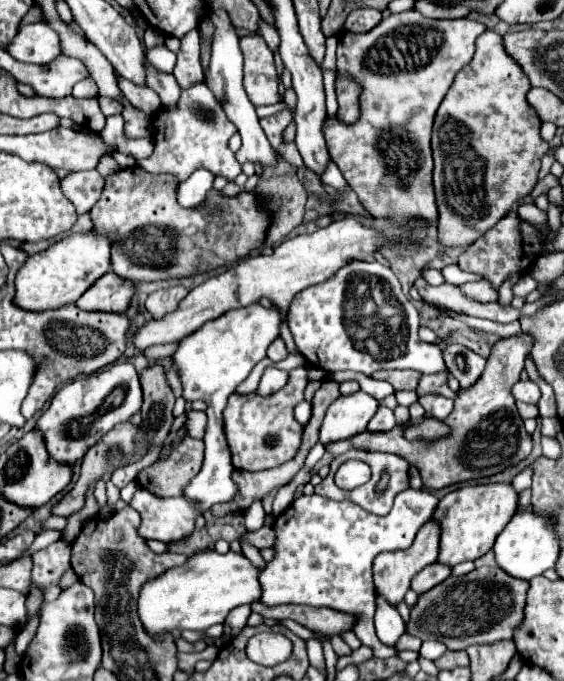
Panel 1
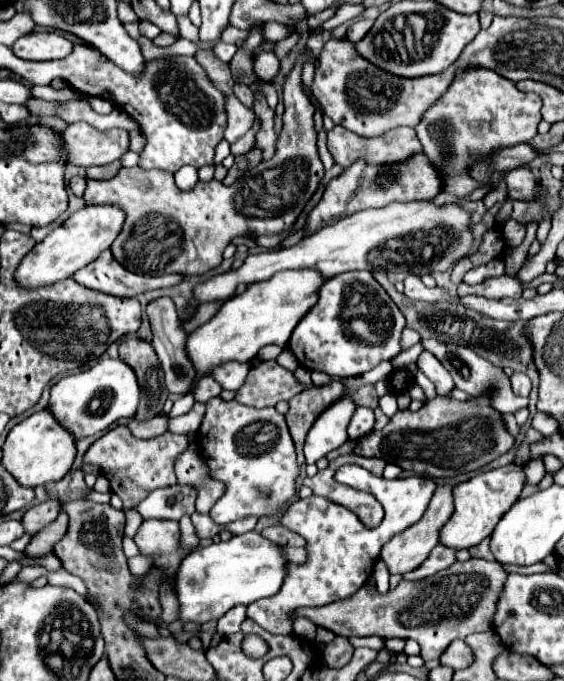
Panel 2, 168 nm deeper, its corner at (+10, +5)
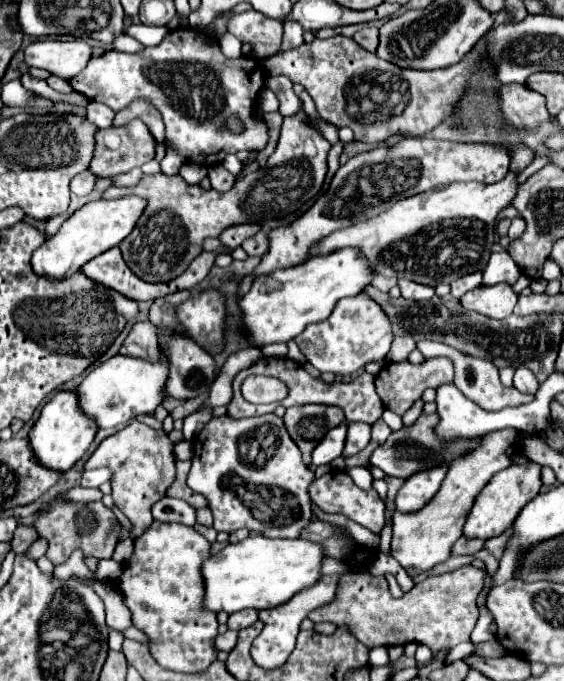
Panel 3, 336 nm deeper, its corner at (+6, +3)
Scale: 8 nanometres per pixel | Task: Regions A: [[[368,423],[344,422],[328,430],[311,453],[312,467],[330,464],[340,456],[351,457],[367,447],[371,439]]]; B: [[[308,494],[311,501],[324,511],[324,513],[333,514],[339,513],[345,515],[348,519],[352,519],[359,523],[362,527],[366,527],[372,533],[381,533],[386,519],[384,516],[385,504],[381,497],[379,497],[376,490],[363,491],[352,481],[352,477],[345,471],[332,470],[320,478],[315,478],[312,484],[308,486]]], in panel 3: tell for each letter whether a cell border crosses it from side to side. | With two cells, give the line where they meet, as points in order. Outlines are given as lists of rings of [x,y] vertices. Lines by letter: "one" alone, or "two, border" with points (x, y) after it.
A: two, border (347, 422), (345, 439), (342, 455)
B: one

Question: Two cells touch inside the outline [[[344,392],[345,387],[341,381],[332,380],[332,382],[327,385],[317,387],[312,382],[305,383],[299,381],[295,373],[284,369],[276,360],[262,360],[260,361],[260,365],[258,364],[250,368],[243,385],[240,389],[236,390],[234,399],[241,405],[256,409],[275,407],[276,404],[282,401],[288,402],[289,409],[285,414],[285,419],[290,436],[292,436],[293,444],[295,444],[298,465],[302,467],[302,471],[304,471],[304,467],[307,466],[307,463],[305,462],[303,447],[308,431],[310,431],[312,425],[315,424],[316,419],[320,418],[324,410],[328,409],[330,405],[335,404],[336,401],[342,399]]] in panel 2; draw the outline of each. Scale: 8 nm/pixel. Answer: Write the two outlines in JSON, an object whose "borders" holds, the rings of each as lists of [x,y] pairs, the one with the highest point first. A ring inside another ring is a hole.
{"borders":[[[[262,360],[260,365],[250,368],[235,401],[241,405],[263,409],[275,407],[279,402],[289,402],[299,393],[311,391],[314,383],[301,382],[295,373],[284,369],[276,360]]],[[[332,380],[331,383],[322,387],[318,386],[312,388],[311,391],[299,393],[299,396],[288,402],[289,409],[285,414],[285,419],[293,444],[295,444],[297,462],[299,467],[302,467],[302,471],[307,466],[303,447],[308,431],[324,410],[342,399],[344,392],[343,382]]]]}

